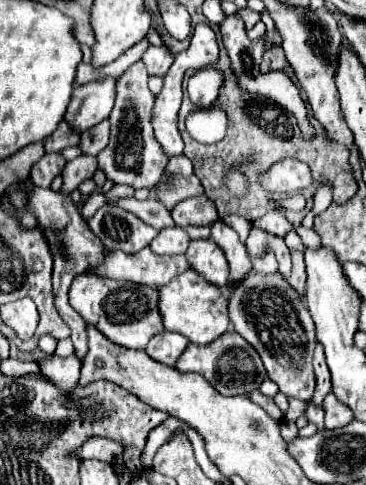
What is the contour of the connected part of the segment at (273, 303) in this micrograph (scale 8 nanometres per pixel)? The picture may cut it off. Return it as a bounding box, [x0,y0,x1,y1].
[229,272,315,400]

